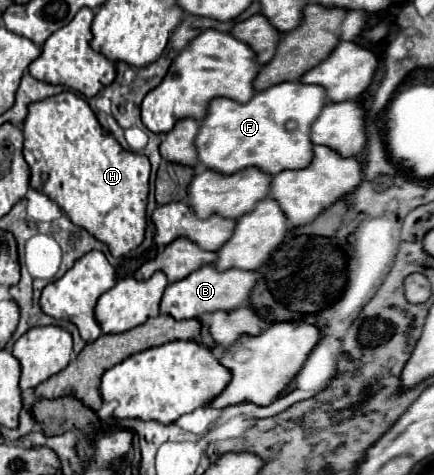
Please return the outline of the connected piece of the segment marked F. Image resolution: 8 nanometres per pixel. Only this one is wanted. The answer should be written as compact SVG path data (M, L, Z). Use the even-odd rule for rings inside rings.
M283 82L271 86L263 92L257 92L247 104L239 104L229 98L213 98L195 140L199 160L209 170L225 176L249 166L255 166L271 176L283 170L307 168L313 160L309 128L321 114L323 106L325 90L321 90L321 86L305 86L303 82ZM289 120L297 122L293 132L285 130Z

